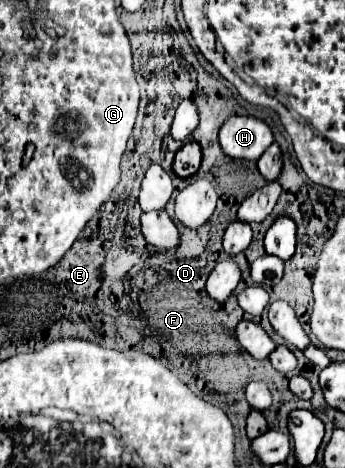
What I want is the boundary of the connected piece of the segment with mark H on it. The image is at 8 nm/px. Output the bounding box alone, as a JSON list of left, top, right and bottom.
[220,116,272,160]

